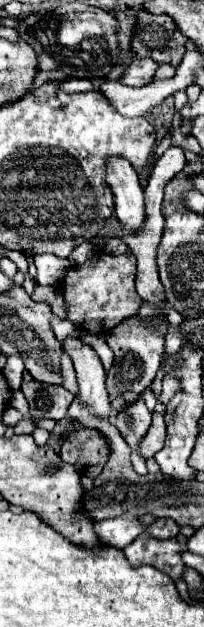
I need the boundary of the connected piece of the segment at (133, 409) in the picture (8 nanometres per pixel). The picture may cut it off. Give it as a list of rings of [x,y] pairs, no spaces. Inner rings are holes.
[[[143,397],[135,399],[135,403],[127,403],[127,407],[115,415],[115,427],[131,447],[131,463],[139,475],[148,473],[146,461],[139,454],[139,443],[149,431],[149,425],[151,425],[151,413],[145,407]]]

